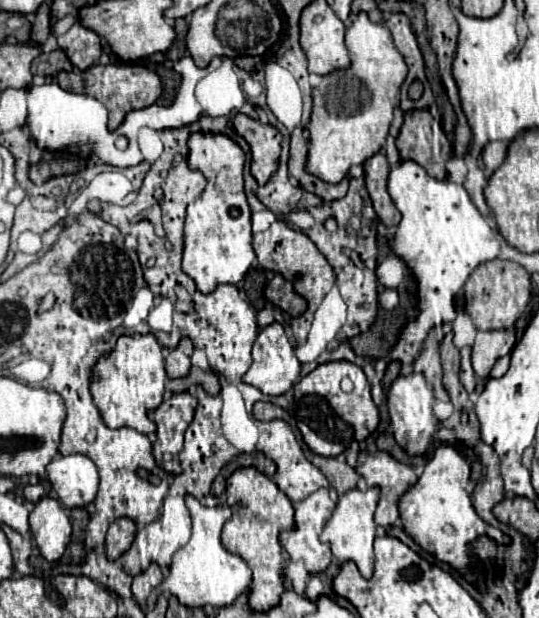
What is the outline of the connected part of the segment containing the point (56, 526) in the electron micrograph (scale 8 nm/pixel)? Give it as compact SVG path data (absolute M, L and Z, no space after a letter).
M42 497L30 513L30 531L48 561L58 561L70 541L70 519L54 497Z

